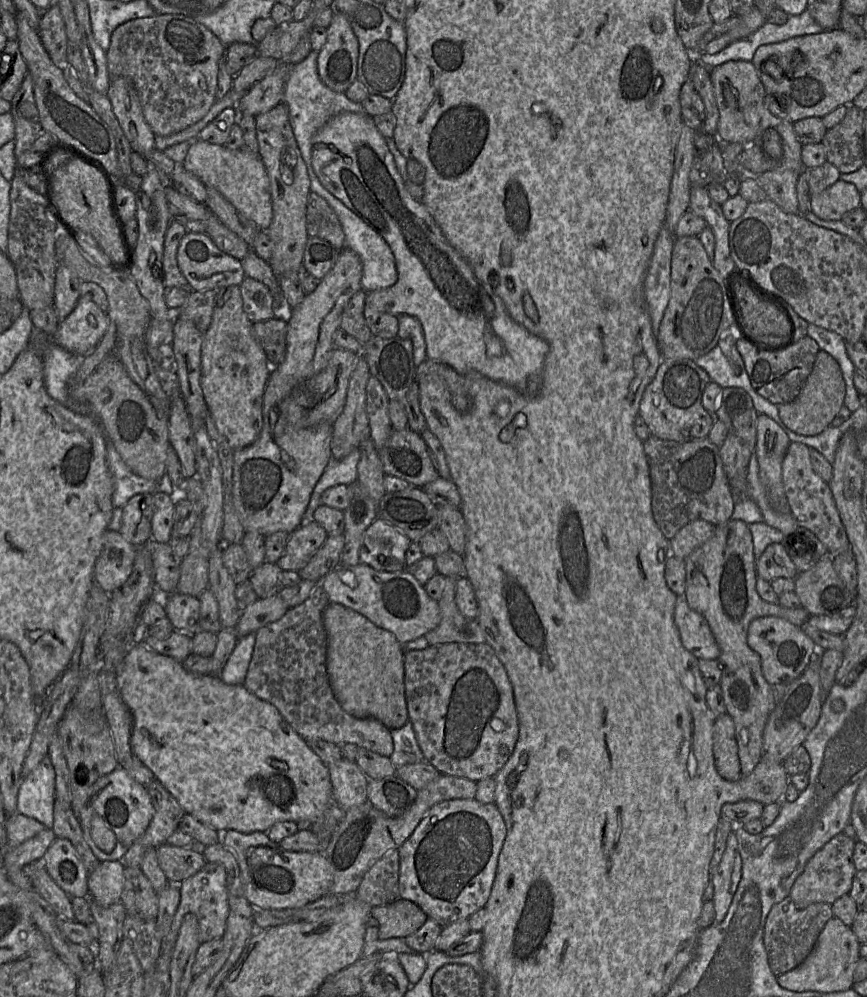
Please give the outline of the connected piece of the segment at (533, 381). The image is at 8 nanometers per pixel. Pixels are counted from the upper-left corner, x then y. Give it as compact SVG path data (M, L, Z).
M343 112L332 117L324 124L312 138L312 157L313 170L322 186L328 190L333 196L339 199L348 209L357 215L365 224L371 227L387 242L395 258L397 270L397 282L391 287L367 292L365 304L369 305L372 310L379 313L387 313L394 316L409 315L417 318L421 323L424 339L426 344L427 358L447 364L451 366L459 374L476 373L485 376L491 380L511 386L523 393L534 395L540 390L542 384L542 374L544 362L549 351L549 344L543 338L530 333L523 326L514 321L508 314L502 299L491 292L477 279L472 267L468 261L446 240L441 229L434 221L433 217L421 201L417 201L411 197L405 188L405 184L399 174L394 162L394 157L390 152L386 138L379 132L373 122L373 117L366 112L363 114L355 114Z

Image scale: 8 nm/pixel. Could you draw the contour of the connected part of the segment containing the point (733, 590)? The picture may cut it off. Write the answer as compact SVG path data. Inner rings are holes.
M734 519L715 526L714 534L685 559L686 580L683 598L692 610L705 618L720 649L718 660L723 669L719 685L722 689L726 713L734 721L742 776L749 775L762 758L764 728L770 713L776 706L775 688L763 677L760 657L747 644L748 626L753 619L765 616L779 617L793 625L802 626L810 616L802 607L785 608L762 600L755 588L757 578L755 565L752 535L748 524Z

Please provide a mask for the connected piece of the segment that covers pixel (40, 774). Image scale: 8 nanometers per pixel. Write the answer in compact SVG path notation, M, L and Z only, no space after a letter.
M46 755L35 769L26 776L19 788L17 799L17 813L36 819L47 829L53 827L53 810L55 802L55 770L48 755Z

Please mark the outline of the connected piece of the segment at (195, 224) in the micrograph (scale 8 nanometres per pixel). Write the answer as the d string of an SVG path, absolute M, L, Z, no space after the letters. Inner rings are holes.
M171 184L165 187L168 210L174 220L179 221L188 232L205 233L206 223L211 214L204 203L197 203L192 198L179 193Z

